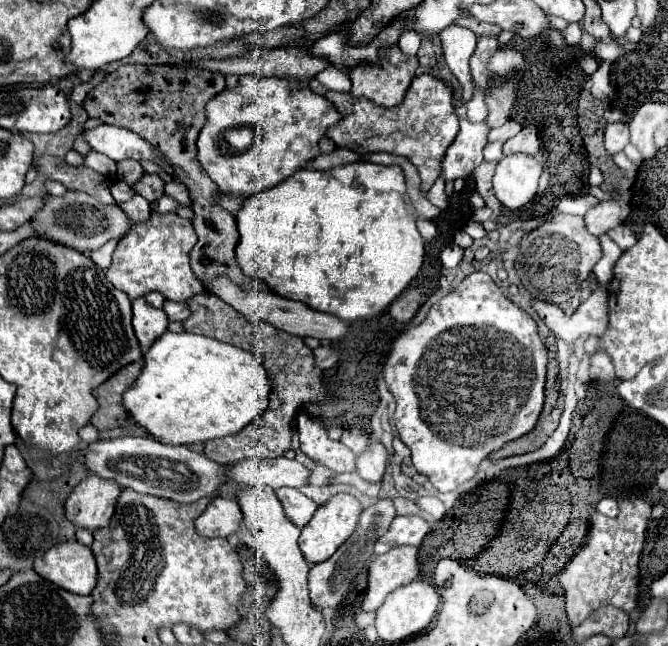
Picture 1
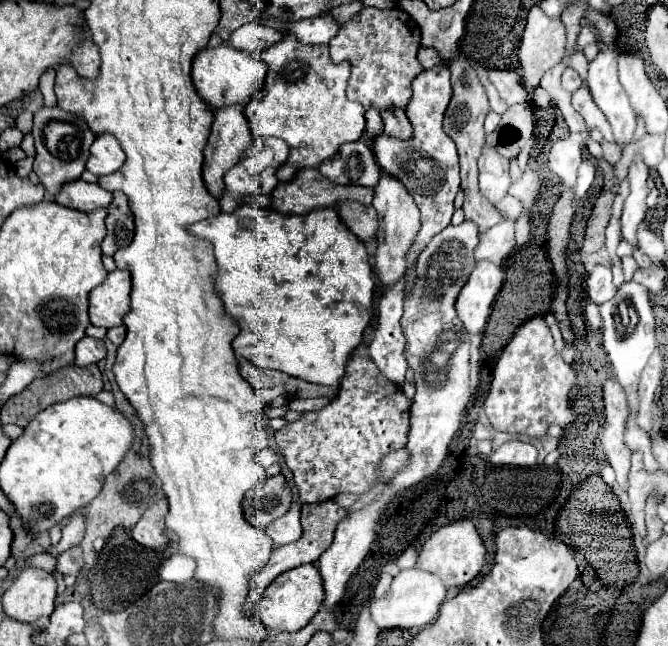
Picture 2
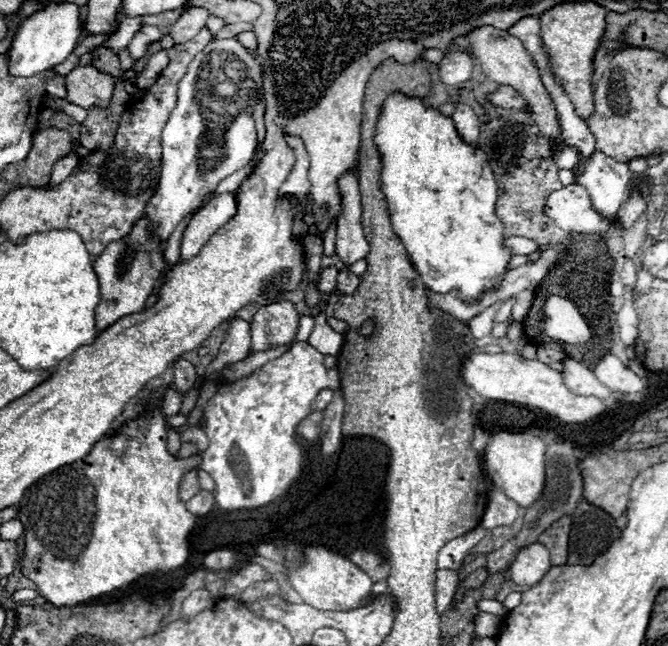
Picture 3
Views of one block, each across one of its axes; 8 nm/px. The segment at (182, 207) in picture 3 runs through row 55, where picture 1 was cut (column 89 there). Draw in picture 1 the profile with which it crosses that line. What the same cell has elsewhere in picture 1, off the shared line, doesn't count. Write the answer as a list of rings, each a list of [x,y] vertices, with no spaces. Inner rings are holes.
[[[66,192],[66,196],[62,196],[62,198],[48,196],[46,202],[44,202],[42,212],[34,216],[34,222],[38,226],[38,236],[46,236],[54,242],[76,248],[80,252],[96,250],[104,242],[108,242],[110,238],[124,236],[130,228],[128,218],[120,210],[118,204],[104,206],[100,202],[94,202],[94,198],[86,196],[84,192]]]

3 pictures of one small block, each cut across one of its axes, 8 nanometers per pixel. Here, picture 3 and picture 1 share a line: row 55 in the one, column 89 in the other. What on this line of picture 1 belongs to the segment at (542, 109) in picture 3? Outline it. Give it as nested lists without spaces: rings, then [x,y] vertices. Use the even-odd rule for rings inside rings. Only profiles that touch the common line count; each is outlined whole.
[[[88,474],[66,500],[66,518],[80,528],[96,530],[110,522],[122,488],[98,474]]]

